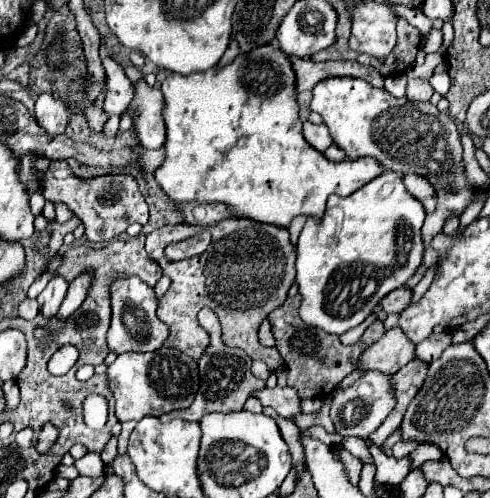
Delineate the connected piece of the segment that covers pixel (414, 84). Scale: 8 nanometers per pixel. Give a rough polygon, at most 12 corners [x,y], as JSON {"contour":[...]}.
{"contour":[[409,80],[407,98],[429,102],[433,88],[427,80]]}

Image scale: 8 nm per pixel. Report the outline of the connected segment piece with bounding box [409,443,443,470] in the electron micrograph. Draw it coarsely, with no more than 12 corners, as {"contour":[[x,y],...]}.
{"contour":[[421,444],[409,454],[410,470],[419,468],[428,460],[440,460],[440,448]]}

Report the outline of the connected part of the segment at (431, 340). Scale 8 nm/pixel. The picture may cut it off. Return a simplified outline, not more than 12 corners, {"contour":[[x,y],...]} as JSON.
{"contour":[[447,332],[431,334],[417,344],[417,358],[433,362],[451,346]]}

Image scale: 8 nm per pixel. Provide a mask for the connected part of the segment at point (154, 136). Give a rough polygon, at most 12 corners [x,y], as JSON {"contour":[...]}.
{"contour":[[135,84],[127,112],[143,148],[163,148],[163,92]]}

